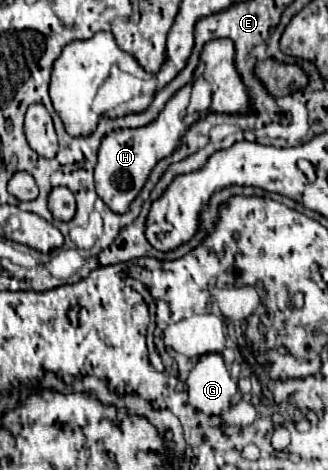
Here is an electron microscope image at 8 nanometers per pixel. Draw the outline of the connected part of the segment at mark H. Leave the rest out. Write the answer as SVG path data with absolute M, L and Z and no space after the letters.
M185 85L167 101L165 109L153 123L141 129L113 131L101 141L99 161L95 167L95 185L97 185L97 195L113 213L127 213L131 201L141 193L143 185L147 183L159 159L165 159L175 149L179 149L183 135L193 123L191 115L187 115L189 99L191 99L191 85Z

